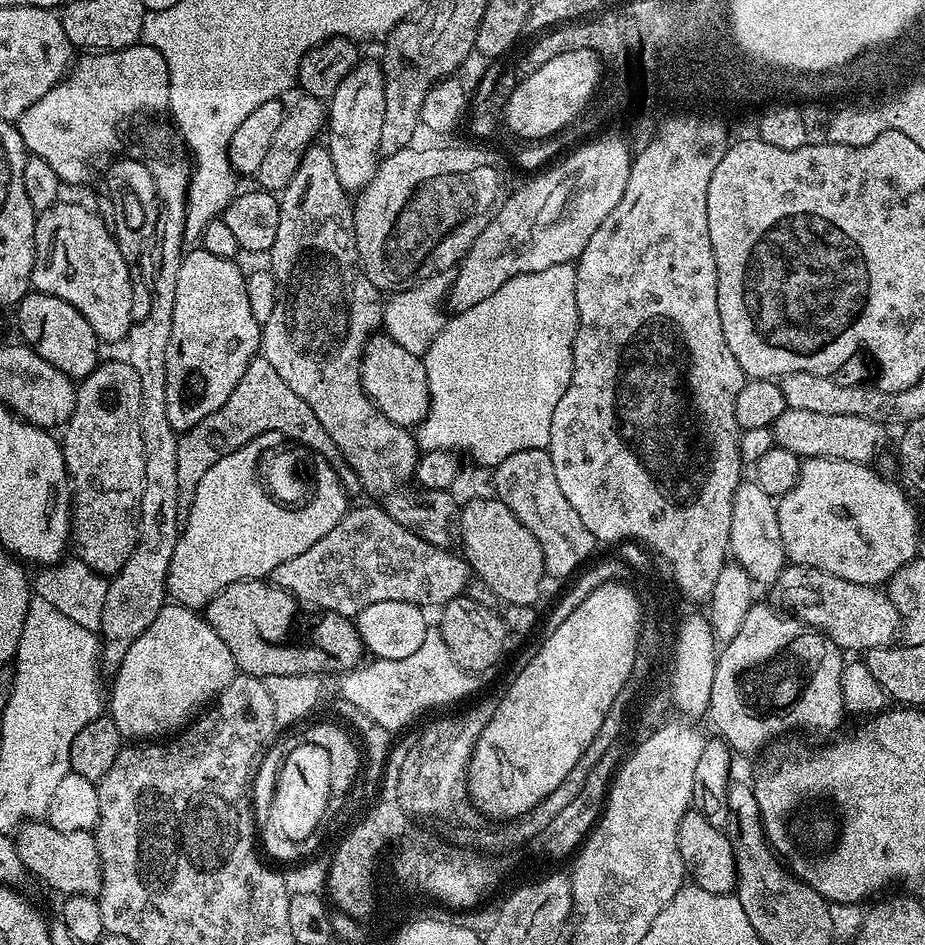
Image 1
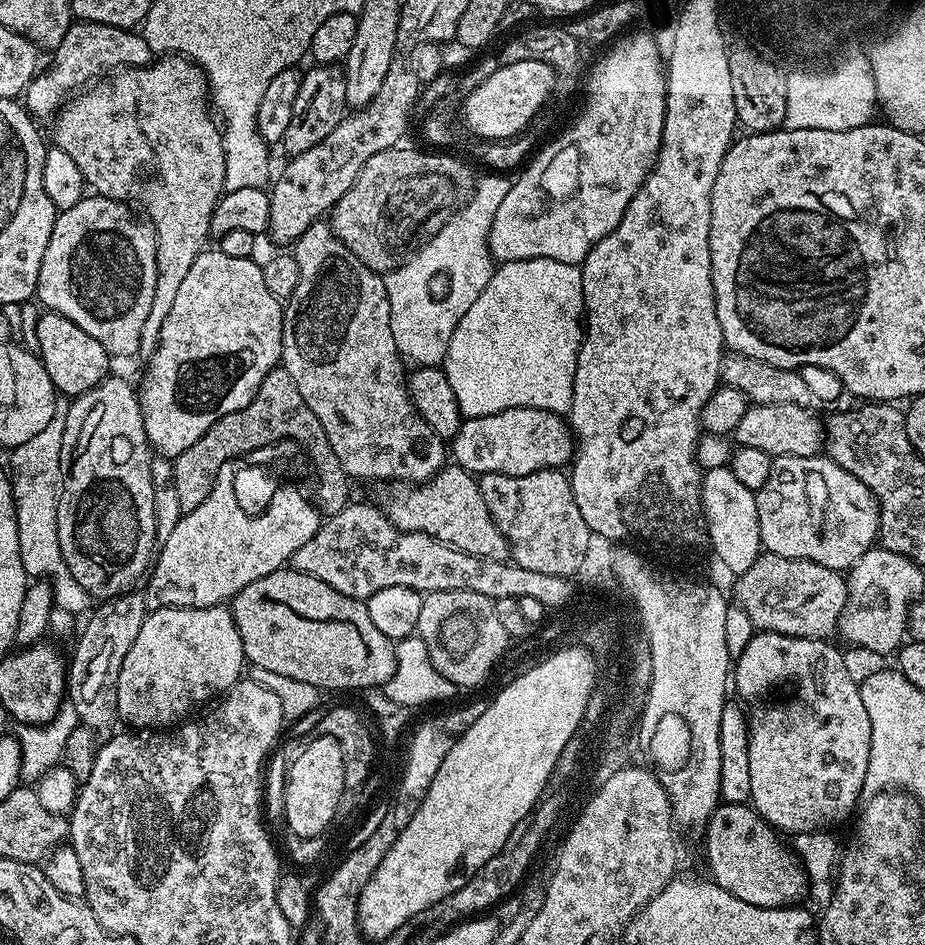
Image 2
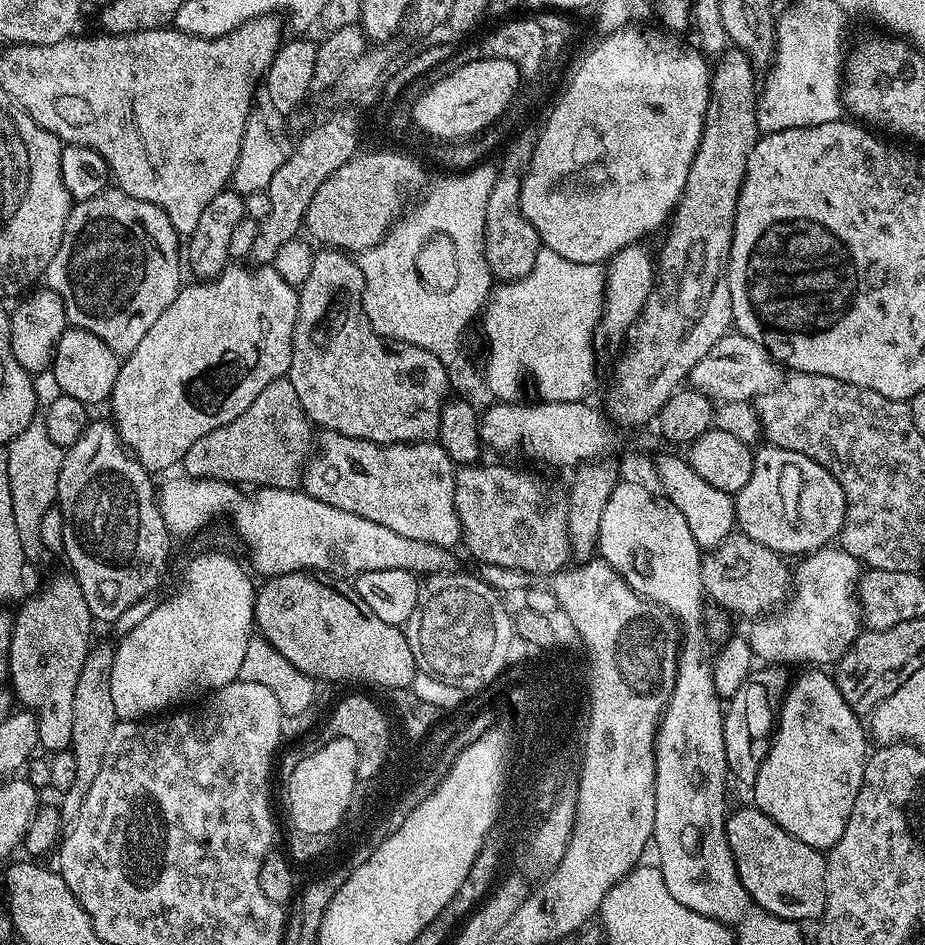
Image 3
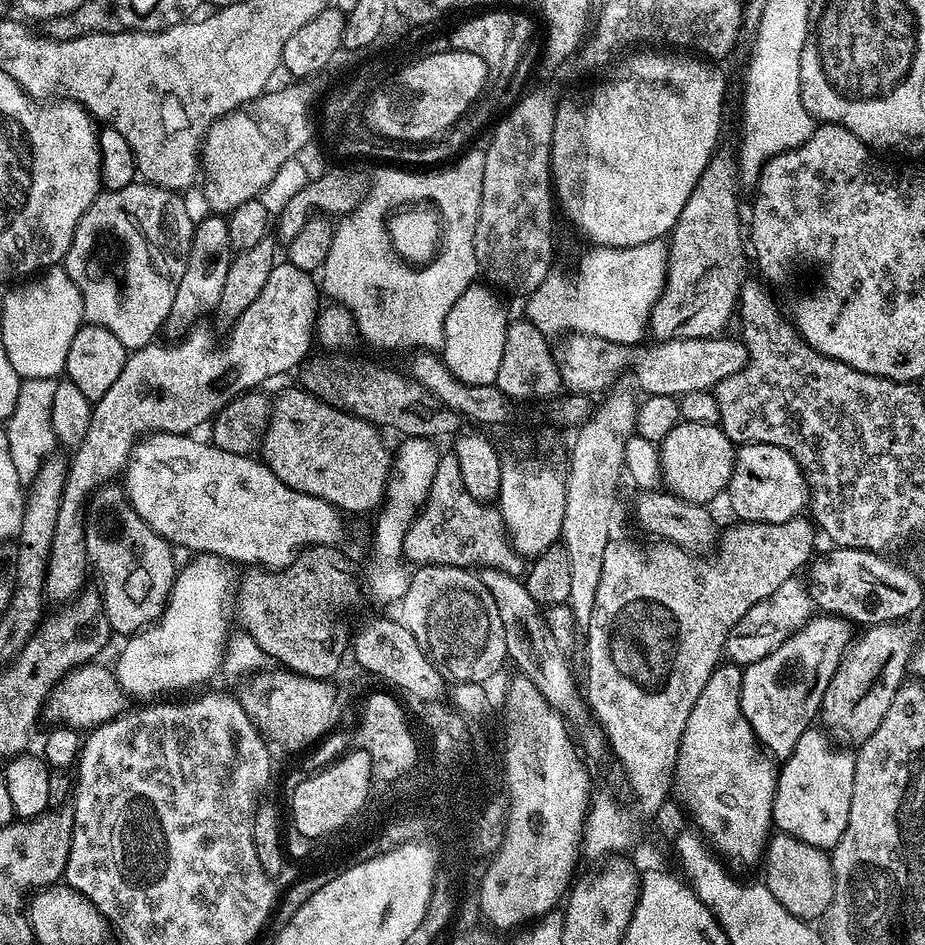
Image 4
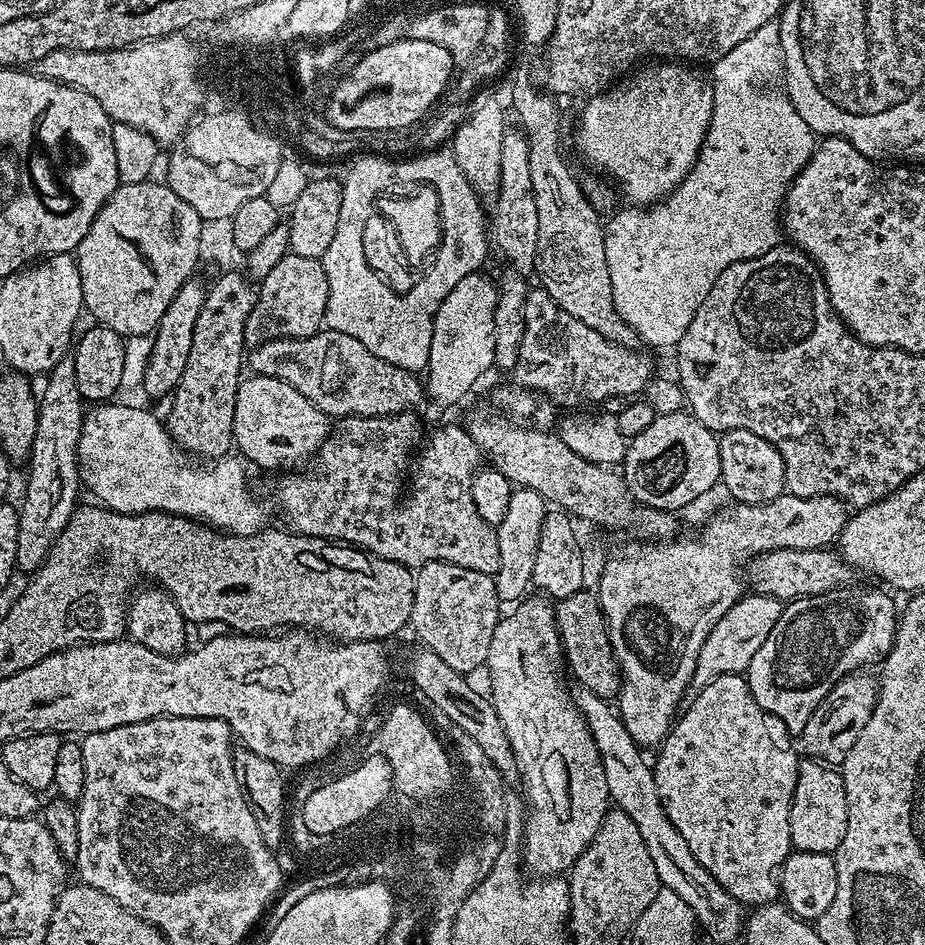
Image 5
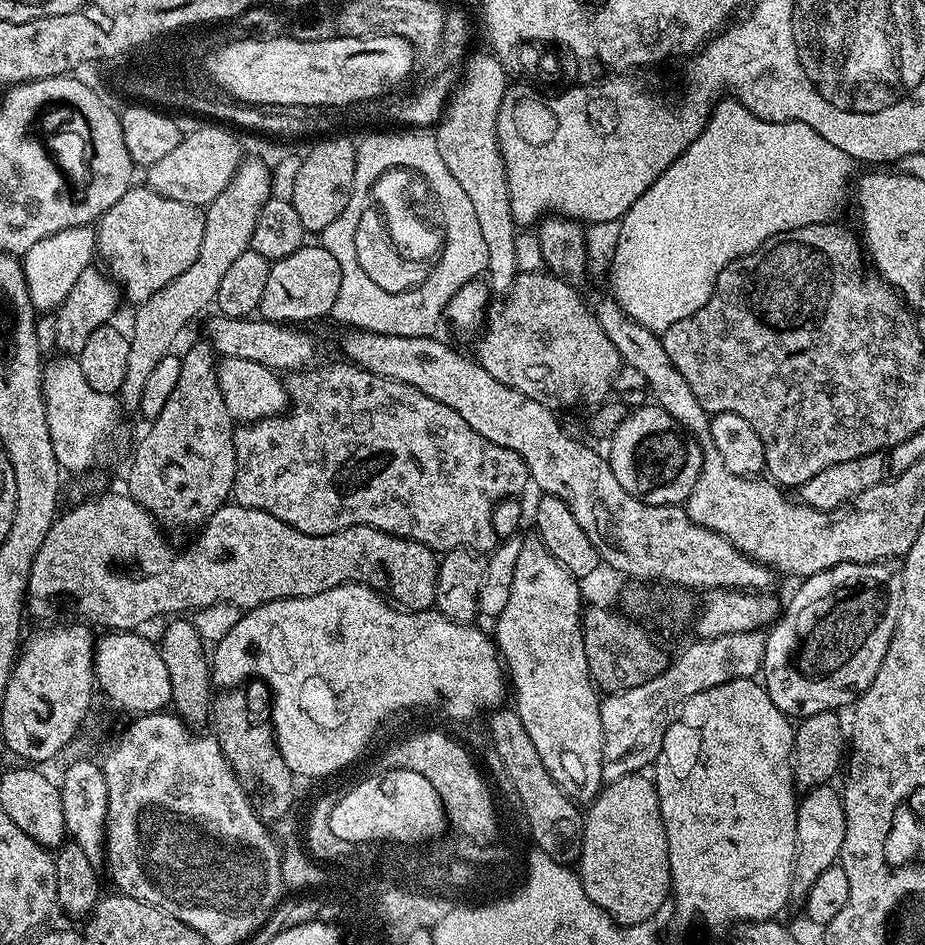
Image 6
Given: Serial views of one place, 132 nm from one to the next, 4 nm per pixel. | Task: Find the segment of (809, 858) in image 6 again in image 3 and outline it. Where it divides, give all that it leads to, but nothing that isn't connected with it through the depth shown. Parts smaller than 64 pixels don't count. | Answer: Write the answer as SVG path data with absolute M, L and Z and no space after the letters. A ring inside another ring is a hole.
M808 670L812 672L804 672L800 677L793 679L789 683L787 692L784 693L784 699L781 700L778 709L778 719L774 725L774 731L770 737L768 745L768 753L762 762L762 766L758 770L755 782L750 785L750 792L754 799L755 807L759 808L762 814L766 814L774 822L778 822L778 826L782 826L782 830L786 830L786 834L794 834L794 838L798 838L798 842L806 842L806 846L811 848L819 848L827 850L833 848L838 842L838 838L842 838L842 834L846 830L846 822L850 822L850 810L854 810L854 798L858 798L858 790L862 790L862 778L864 777L864 768L868 765L870 755L870 736L860 725L861 717L854 710L850 710L850 706L846 702L846 698L842 694L842 690L838 690L835 679L831 675L828 676L824 670Z

